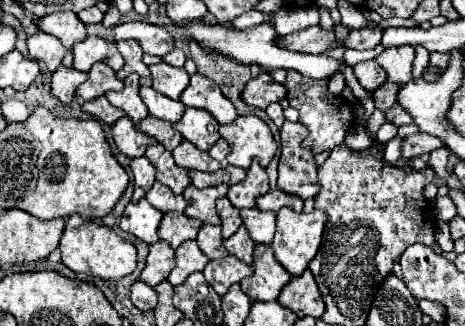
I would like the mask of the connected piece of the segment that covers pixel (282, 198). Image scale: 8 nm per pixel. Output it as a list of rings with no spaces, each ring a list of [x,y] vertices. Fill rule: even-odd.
[[[270,190],[266,194],[262,194],[258,200],[256,200],[256,206],[260,210],[272,210],[272,212],[278,212],[282,206],[288,206],[296,212],[302,212],[302,198],[294,196],[294,194],[288,194],[288,192],[282,192],[282,190]]]

